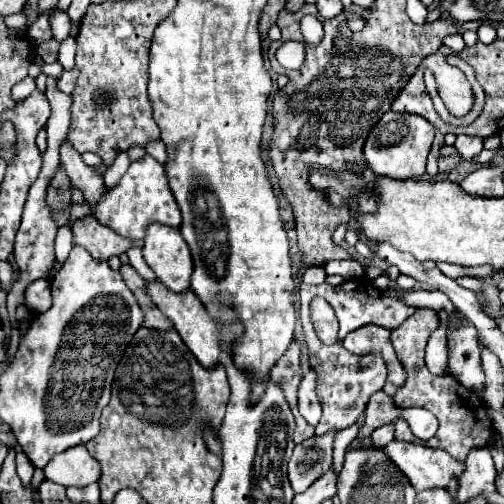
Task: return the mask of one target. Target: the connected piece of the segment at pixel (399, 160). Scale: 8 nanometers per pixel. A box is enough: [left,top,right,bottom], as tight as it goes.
[363,111,435,179]

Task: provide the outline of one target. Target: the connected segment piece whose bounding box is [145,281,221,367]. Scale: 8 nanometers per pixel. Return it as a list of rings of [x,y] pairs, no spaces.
[[[147,281],[145,291],[151,297],[151,301],[155,301],[155,305],[163,311],[163,315],[167,319],[171,319],[171,323],[177,329],[177,333],[181,335],[183,343],[199,359],[199,363],[203,363],[205,367],[215,365],[219,361],[219,353],[221,353],[219,339],[217,339],[217,327],[215,327],[215,323],[211,323],[213,319],[207,315],[199,297],[191,289],[181,291],[181,293],[171,293],[163,283],[157,283],[157,281]]]

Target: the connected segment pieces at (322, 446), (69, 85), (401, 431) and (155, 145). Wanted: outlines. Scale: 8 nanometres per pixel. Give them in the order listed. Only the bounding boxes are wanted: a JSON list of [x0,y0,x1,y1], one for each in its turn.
[[289,431,337,493],[57,67,79,93],[393,419,419,443],[147,141,167,163]]

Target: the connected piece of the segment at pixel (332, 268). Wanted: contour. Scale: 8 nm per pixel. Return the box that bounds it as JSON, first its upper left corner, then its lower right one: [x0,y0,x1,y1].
[325,259,365,279]

